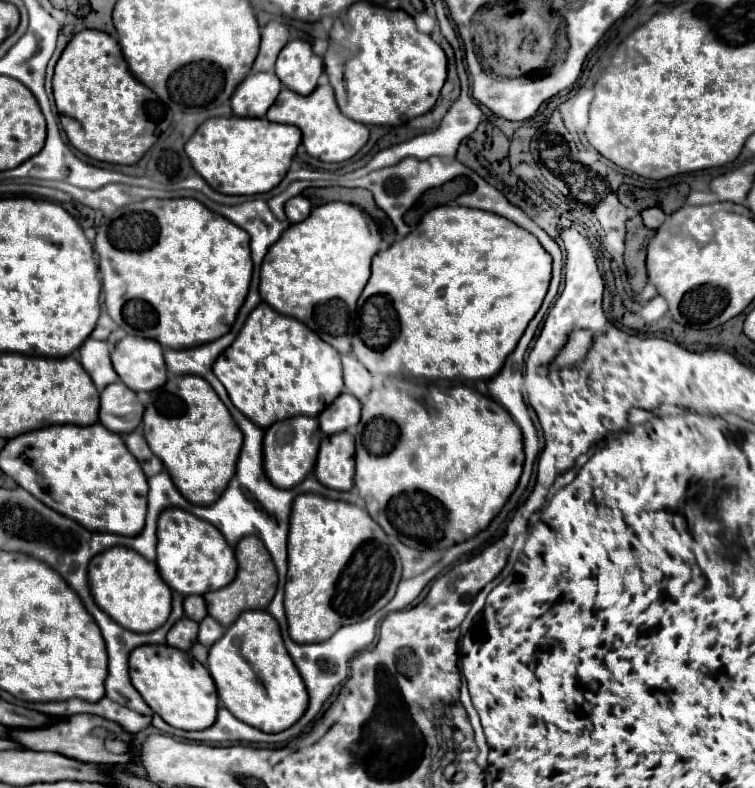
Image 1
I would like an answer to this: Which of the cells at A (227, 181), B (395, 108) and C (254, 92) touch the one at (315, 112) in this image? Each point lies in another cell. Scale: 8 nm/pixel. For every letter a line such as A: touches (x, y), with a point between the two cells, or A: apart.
A: touches (288, 124)
B: touches (348, 116)
C: touches (273, 103)

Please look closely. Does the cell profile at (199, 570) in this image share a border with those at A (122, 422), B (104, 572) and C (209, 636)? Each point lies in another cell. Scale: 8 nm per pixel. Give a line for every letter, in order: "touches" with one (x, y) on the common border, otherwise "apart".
A: apart
B: touches (162, 578)
C: apart

